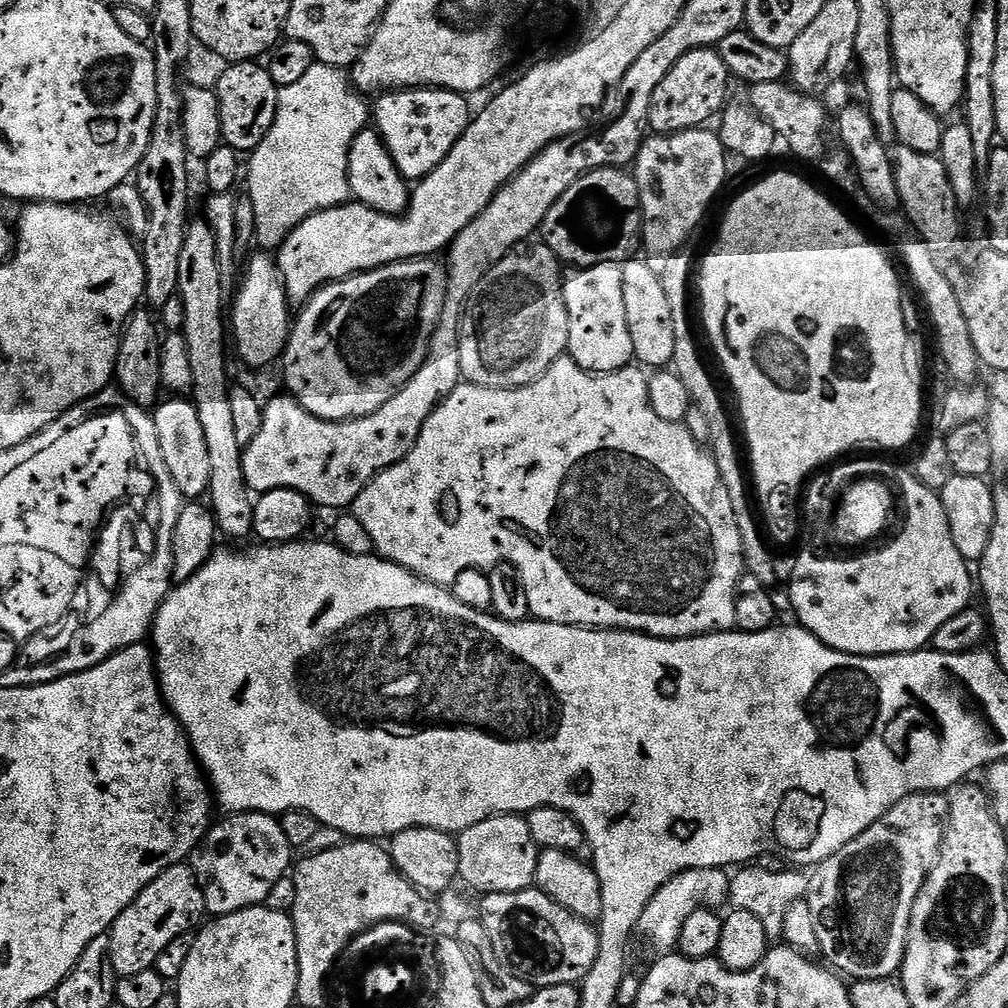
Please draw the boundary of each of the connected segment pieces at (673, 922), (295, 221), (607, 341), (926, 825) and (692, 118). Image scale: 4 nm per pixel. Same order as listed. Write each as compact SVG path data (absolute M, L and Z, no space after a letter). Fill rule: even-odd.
M695 868L689 872L679 872L670 882L666 882L654 894L654 898L644 908L638 925L639 935L645 936L650 943L660 950L676 948L678 934L682 934L682 926L686 926L686 918L699 908L719 909L719 904L727 905L729 873L722 868Z
M313 62L310 70L306 70L306 74L302 74L302 78L298 78L298 82L294 82L294 86L286 86L279 89L276 97L276 117L270 126L270 130L266 134L266 138L262 138L262 142L250 154L252 160L246 164L246 176L248 172L248 192L246 192L247 200L254 206L254 218L256 219L256 231L254 240L261 249L276 250L283 241L291 234L293 230L300 225L303 220L310 218L310 214L321 212L327 208L336 208L340 204L349 203L352 191L350 190L350 182L348 181L348 147L352 145L352 139L356 137L357 132L365 131L367 122L370 120L370 108L364 105L365 97L359 91L354 89L354 85L350 79L349 73L342 68L335 68L329 64L321 64Z
M620 264L572 268L563 273L562 283L568 311L567 355L582 370L593 374L629 367L634 360L634 342L630 342L630 326L626 326Z
M919 792L907 796L886 815L878 818L878 822L858 834L854 842L846 842L838 854L815 865L813 872L816 873L811 873L806 899L814 917L814 930L818 933L823 959L837 973L852 976L853 981L887 980L899 973L906 950L912 907L940 853L945 816L946 804L939 795Z
M712 46L695 48L687 52L658 82L650 106L647 127L656 134L681 132L687 128L698 128L709 123L708 119L719 117L728 96L730 73L720 53Z

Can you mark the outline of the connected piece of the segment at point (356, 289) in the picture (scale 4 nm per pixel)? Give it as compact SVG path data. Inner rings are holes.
M419 256L413 260L399 260L393 264L387 264L381 268L375 268L369 272L360 272L357 276L347 276L344 280L336 280L333 284L326 284L316 291L308 303L299 309L300 317L295 317L288 334L288 347L284 349L282 365L284 364L284 380L288 383L287 391L293 400L296 400L310 414L314 414L323 420L357 420L366 414L374 414L388 401L388 399L406 382L414 378L414 374L422 366L422 362L428 353L428 343L434 334L434 330L440 321L440 315L444 309L444 297L446 295L446 268L439 259Z

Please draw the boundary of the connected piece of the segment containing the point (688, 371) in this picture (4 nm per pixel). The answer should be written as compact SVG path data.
M677 254L672 257L667 265L668 273L663 273L666 298L670 298L670 310L674 314L674 358L671 367L678 378L682 378L682 386L690 394L693 405L702 410L703 417L710 426L710 455L715 460L722 482L726 486L726 494L730 494L730 506L734 506L734 522L738 522L738 534L742 534L742 550L744 551L744 566L747 575L753 576L758 582L764 580L764 584L772 584L772 571L778 568L777 561L772 560L764 540L760 537L760 528L752 517L752 508L748 505L748 488L744 485L746 472L740 469L740 456L736 453L736 440L732 437L732 428L728 425L728 416L724 413L724 404L720 401L720 392L712 381L710 373L704 369L704 360L696 349L696 340L692 337L692 328L688 325L688 271L692 264L684 257Z

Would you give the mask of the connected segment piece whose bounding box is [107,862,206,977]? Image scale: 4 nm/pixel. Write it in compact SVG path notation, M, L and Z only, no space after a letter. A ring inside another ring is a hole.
M184 862L170 866L141 890L112 923L107 938L113 973L117 977L129 976L153 967L158 954L162 954L174 938L189 935L205 919L203 916L206 916L206 909L202 890L196 885L191 867Z

